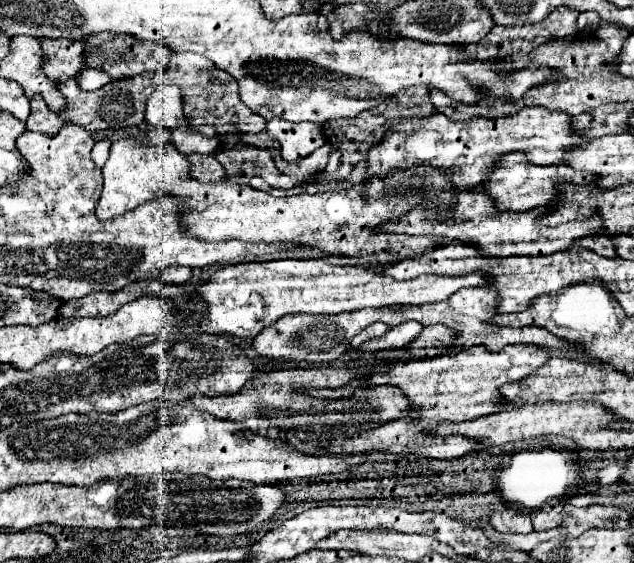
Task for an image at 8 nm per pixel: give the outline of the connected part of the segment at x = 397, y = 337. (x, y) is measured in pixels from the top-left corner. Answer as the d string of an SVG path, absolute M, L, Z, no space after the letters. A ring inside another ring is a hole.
M403 322L399 326L391 326L383 336L367 340L359 346L361 352L375 352L375 350L395 350L395 348L407 348L411 340L419 336L423 326L419 322Z

